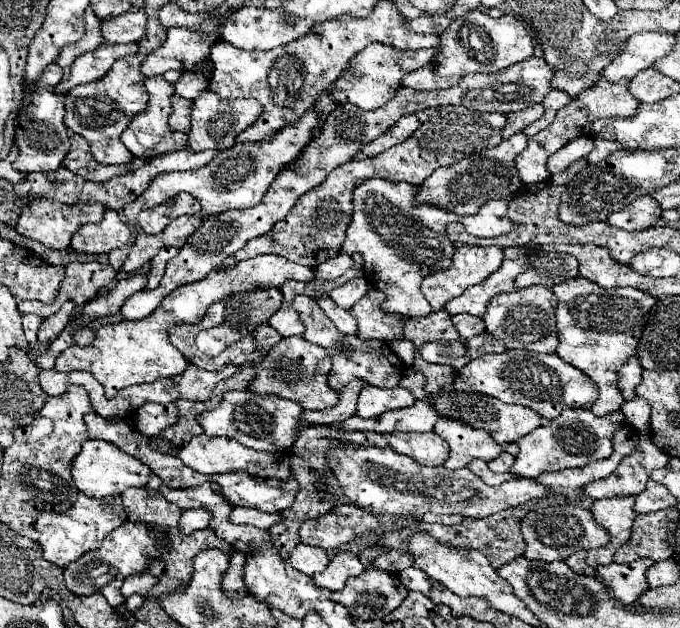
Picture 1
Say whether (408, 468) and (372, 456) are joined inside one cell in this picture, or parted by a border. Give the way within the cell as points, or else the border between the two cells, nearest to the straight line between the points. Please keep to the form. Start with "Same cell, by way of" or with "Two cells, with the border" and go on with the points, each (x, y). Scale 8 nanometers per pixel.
Same cell, by way of (391, 459)

